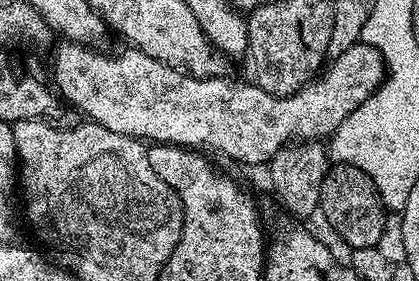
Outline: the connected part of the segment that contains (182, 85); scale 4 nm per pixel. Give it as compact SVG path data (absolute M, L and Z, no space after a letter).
M361 41L333 58L317 79L309 81L297 93L288 97L270 95L254 83L243 85L240 81L228 81L227 76L193 77L192 74L182 73L135 47L124 47L121 53L104 54L99 53L101 50L96 47L75 43L60 44L64 45L58 46L52 57L51 84L55 92L59 96L61 93L64 96L61 98L89 122L106 127L106 131L118 131L118 135L143 139L148 143L213 149L240 165L263 166L275 157L279 149L295 141L307 143L323 138L322 135L326 137L334 133L345 118L379 89L387 76L381 53Z

